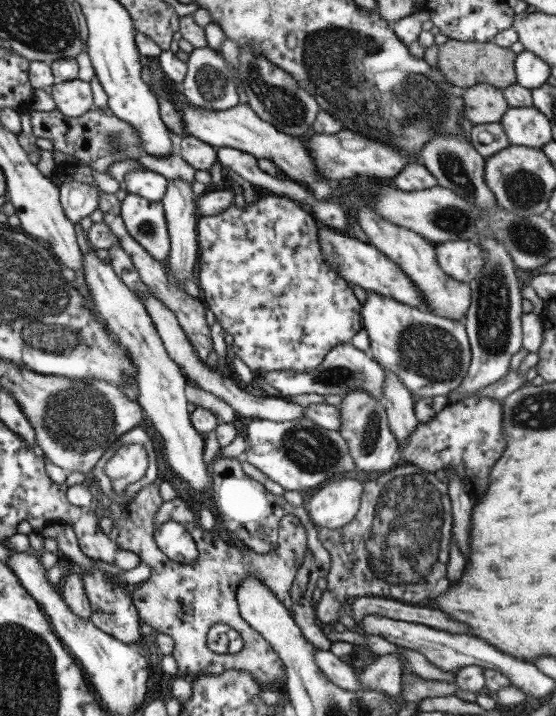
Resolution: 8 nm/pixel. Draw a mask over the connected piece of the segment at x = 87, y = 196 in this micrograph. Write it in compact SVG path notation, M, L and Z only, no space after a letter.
M69 180L59 186L59 201L65 215L74 223L98 210L98 195L100 189L94 184Z

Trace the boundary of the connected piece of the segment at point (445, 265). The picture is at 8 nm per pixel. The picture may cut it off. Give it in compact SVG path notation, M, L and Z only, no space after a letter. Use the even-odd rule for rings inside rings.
M450 240L435 244L438 265L448 276L464 283L474 282L486 262L485 250L474 240Z

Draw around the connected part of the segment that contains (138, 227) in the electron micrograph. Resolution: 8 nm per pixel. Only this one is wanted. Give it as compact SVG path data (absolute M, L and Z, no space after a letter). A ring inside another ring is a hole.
M128 192L121 202L121 217L128 234L163 264L168 259L171 240L161 201L146 200Z

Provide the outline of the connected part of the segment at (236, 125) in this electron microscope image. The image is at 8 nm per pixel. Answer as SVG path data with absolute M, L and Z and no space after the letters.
M174 81L171 82L171 98L177 108L182 111L182 119L186 121L186 133L194 136L213 146L217 149L235 148L242 152L247 152L252 156L259 158L268 158L274 162L278 170L284 178L290 178L293 181L305 184L316 199L330 198L330 196L338 196L342 192L342 186L333 187L330 184L330 179L321 176L319 168L309 155L307 141L304 136L288 135L278 131L272 124L261 120L253 111L252 107L238 104L226 110L205 110L205 108L196 108L187 99L187 96L182 92L181 86Z

